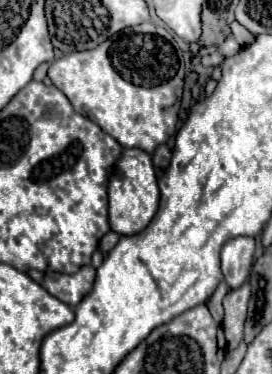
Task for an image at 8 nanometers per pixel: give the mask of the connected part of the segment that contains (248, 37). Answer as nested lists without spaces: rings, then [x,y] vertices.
[[[237,20],[235,22],[231,22],[229,24],[231,26],[231,32],[233,32],[233,36],[235,36],[235,40],[241,44],[241,46],[245,46],[245,44],[251,44],[253,40],[255,40],[255,36],[251,34],[251,32],[247,32]]]

